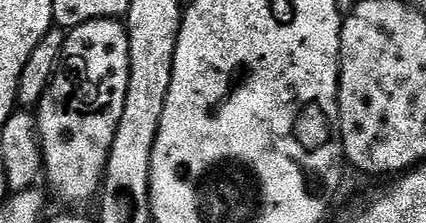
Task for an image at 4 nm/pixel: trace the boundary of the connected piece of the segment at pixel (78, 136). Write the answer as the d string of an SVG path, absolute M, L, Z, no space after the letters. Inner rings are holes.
M99 18L65 33L60 59L38 103L42 170L58 197L88 202L99 195L129 84L130 44L123 21Z

